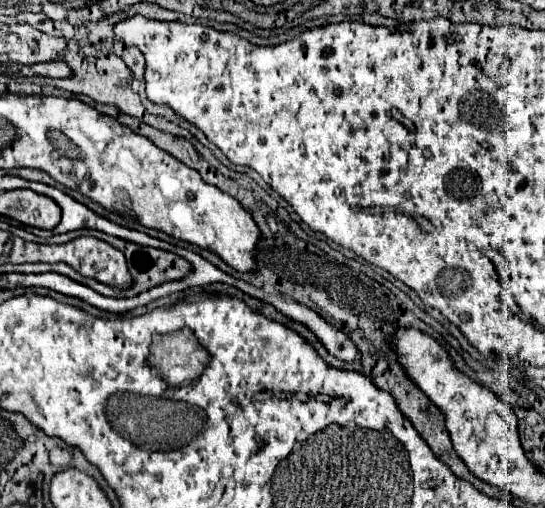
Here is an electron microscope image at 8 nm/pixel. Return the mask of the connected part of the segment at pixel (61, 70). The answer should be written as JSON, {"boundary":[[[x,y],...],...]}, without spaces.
{"boundary":[[[52,61],[52,63],[38,63],[38,65],[28,65],[26,67],[26,77],[32,75],[42,75],[42,77],[66,77],[72,75],[68,65],[64,61]]]}

